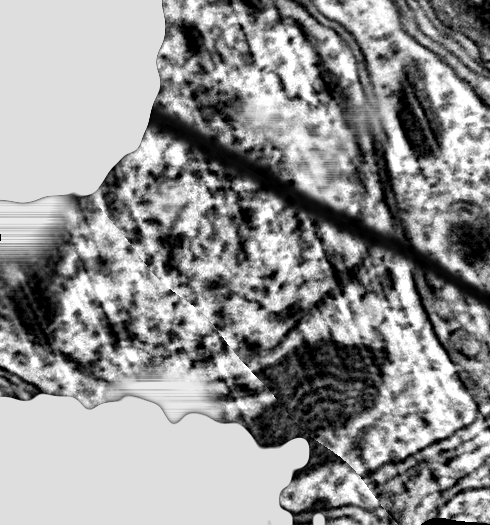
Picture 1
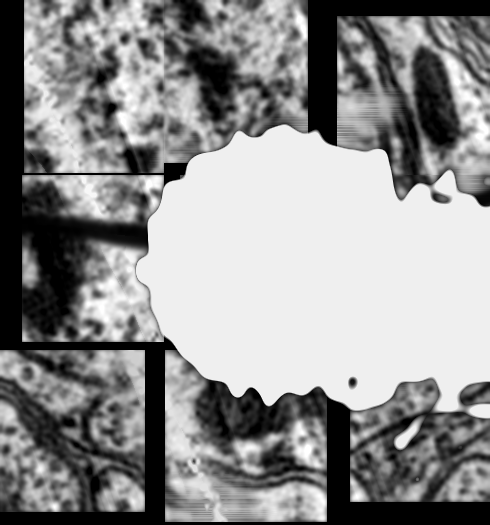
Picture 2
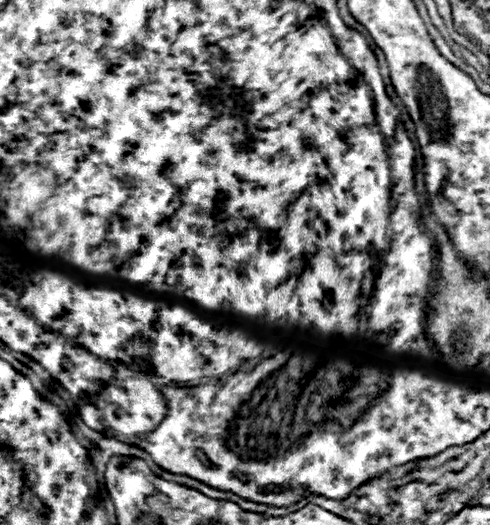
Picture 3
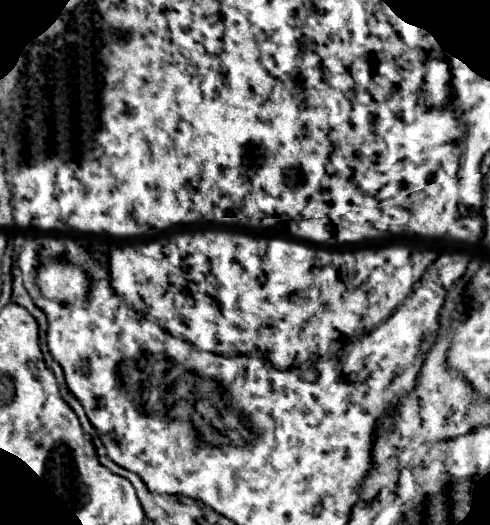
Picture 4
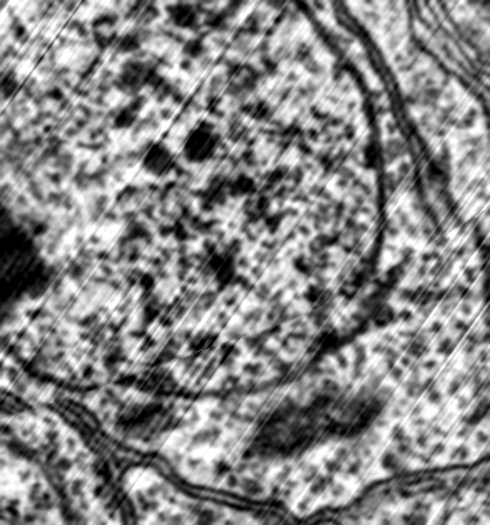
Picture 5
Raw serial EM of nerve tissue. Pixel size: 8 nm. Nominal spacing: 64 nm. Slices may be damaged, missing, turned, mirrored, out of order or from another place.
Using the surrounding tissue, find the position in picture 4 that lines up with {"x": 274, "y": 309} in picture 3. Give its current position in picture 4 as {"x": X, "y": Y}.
{"x": 281, "y": 280}

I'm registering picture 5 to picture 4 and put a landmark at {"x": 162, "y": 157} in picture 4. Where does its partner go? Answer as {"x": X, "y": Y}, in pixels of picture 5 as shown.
{"x": 96, "y": 225}

